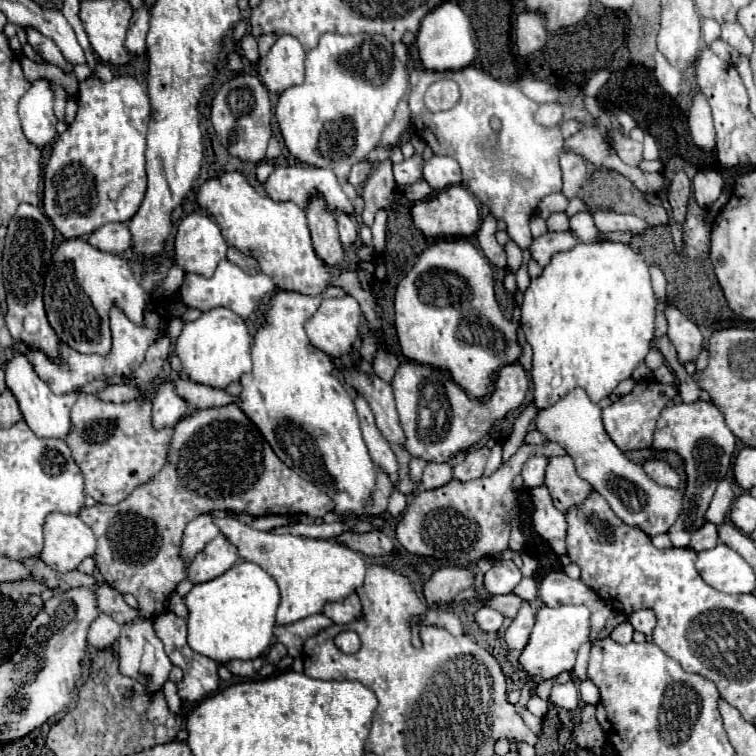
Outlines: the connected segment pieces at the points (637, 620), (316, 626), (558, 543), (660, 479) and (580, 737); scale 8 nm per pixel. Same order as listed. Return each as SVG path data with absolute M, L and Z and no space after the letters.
M637 610L629 616L629 622L633 624L635 630L639 630L643 634L651 634L657 624L657 618L655 618L655 612L651 612L651 610Z
M315 614L311 618L305 618L305 620L299 620L295 624L285 624L285 626L275 626L275 638L277 642L285 644L287 650L289 650L289 656L297 658L301 656L301 650L303 650L303 644L309 636L317 634L319 630L331 626L333 622L323 616L323 614Z
M539 486L531 492L531 500L533 500L533 506L535 506L535 512L533 512L533 526L537 530L537 534L541 534L549 544L551 548L563 556L567 550L565 550L565 530L567 530L567 524L565 524L565 516L563 512L559 512L547 492L545 486Z
M647 460L647 462L643 464L643 468L645 468L647 476L649 476L651 480L655 480L657 484L661 484L661 486L679 488L679 484L681 484L679 474L677 474L665 460Z
M585 704L583 712L581 712L581 726L575 732L575 740L577 740L579 746L589 748L593 752L603 748L605 732L603 732L601 724L595 718L595 706L593 704Z

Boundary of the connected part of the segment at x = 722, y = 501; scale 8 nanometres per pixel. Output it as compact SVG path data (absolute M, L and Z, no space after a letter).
M721 480L715 490L715 496L705 512L705 522L723 522L729 506L731 506L731 500L733 500L731 484L727 480Z

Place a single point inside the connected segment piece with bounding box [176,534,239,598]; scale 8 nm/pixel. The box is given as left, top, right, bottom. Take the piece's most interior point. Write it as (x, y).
(219, 555)

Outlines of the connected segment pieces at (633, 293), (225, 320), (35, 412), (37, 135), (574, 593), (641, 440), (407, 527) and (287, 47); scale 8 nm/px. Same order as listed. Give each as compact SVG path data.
M579 242L571 250L553 254L543 274L531 280L523 306L521 328L533 348L533 394L537 408L547 408L561 400L575 386L581 386L591 402L607 398L619 382L631 378L633 370L645 360L651 350L653 322L659 298L653 292L649 264L631 246L621 242Z
M223 306L211 308L203 312L199 320L185 324L181 336L175 342L175 352L181 360L183 372L193 382L213 388L225 388L233 380L239 380L241 374L251 370L249 350L251 350L251 335L247 332L243 318Z
M15 352L15 356L7 362L5 368L5 382L7 388L13 392L19 410L27 422L27 426L39 436L39 438L65 438L69 428L71 428L71 420L69 420L69 410L77 400L77 394L67 394L67 398L59 398L55 396L49 386L37 376L33 364L29 362L27 354L23 352Z
M37 80L19 102L23 134L31 144L49 148L55 142L57 118L53 114L53 92L47 80Z
M555 570L549 572L543 582L539 584L539 596L547 606L561 606L561 604L585 604L591 608L591 638L603 628L611 608L581 580L571 580L563 572Z
M643 380L643 382L635 384L631 394L627 394L627 396L619 398L617 402L605 406L603 408L603 424L605 424L609 438L615 442L615 446L621 452L651 448L655 422L657 422L661 410L675 398L675 394L679 394L675 384L659 384L655 380Z
M545 442L541 446L523 444L499 470L495 470L489 478L477 478L471 482L451 480L449 484L423 490L413 496L411 504L407 506L403 518L397 524L397 540L403 548L419 556L433 556L433 558L447 558L457 566L475 564L483 554L497 554L509 546L509 520L513 516L513 508L517 506L515 492L511 490L513 478L519 474L521 466L527 458L535 454L561 456L565 450L555 442Z
M279 36L269 54L259 62L259 78L269 92L281 94L305 78L305 50L295 36Z

